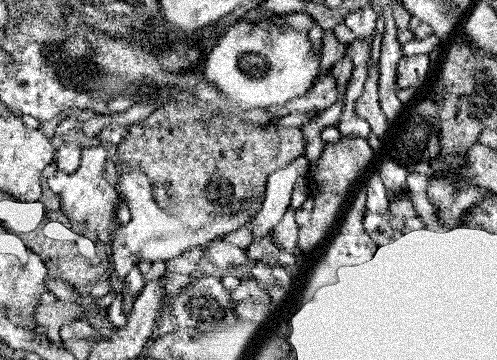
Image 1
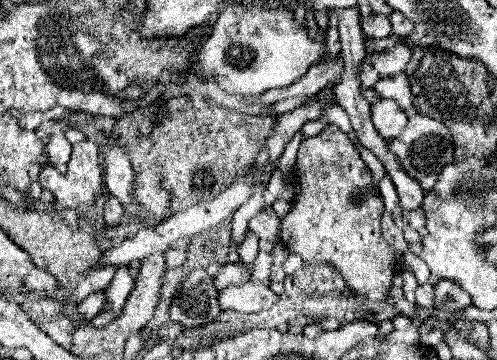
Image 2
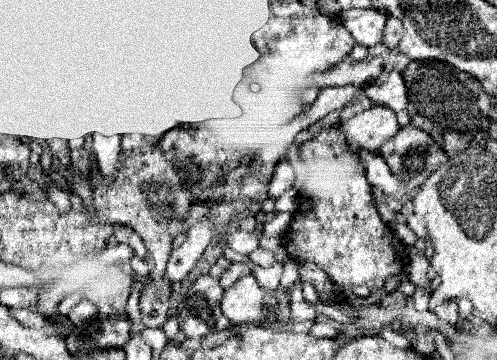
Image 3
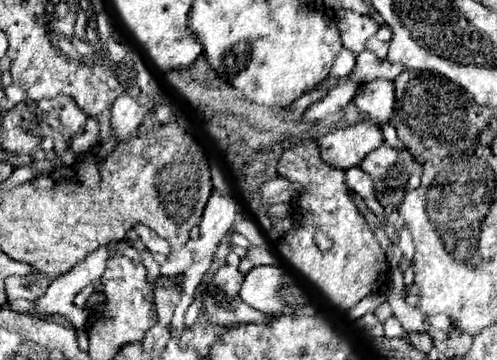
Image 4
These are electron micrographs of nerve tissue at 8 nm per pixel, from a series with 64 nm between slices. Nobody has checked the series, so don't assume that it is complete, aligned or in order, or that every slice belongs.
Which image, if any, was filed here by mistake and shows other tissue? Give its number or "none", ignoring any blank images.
none

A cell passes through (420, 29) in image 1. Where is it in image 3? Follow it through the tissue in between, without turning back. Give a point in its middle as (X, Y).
(393, 32)

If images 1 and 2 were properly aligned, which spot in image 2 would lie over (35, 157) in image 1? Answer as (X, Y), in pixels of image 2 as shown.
(27, 152)

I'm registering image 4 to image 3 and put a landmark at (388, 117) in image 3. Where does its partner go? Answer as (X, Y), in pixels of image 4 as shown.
(375, 127)

